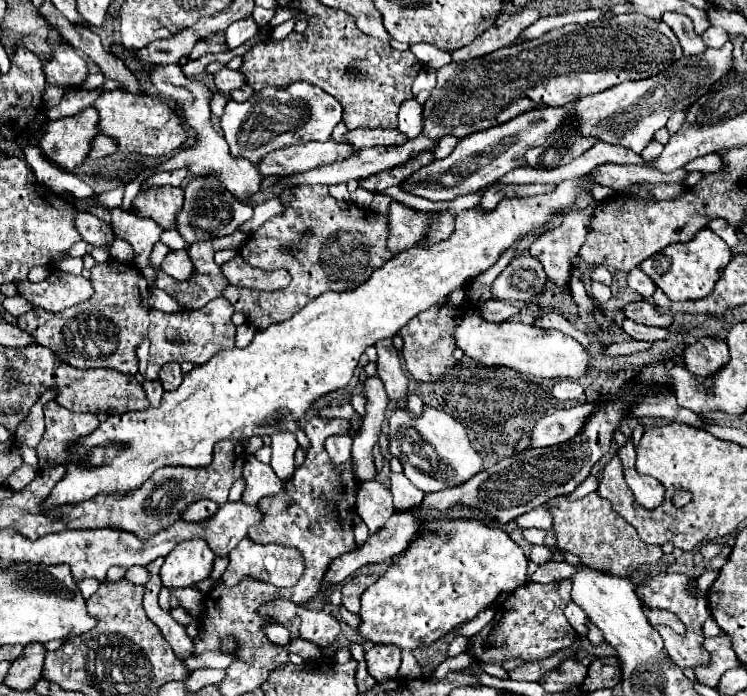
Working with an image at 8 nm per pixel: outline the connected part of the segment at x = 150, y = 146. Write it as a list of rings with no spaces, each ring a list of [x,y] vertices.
[[[102,91],[92,103],[98,111],[98,133],[108,135],[116,141],[122,153],[142,153],[152,157],[164,157],[178,151],[186,141],[186,129],[182,127],[178,115],[160,97],[152,95],[126,95],[126,91]]]

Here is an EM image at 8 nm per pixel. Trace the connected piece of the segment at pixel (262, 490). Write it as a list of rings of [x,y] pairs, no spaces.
[[[250,455],[246,459],[242,476],[246,479],[246,491],[242,495],[242,501],[244,503],[256,505],[262,497],[268,497],[268,495],[284,495],[286,493],[284,481],[276,477],[276,473],[272,471],[270,465],[260,463],[258,459],[254,459],[254,455]]]

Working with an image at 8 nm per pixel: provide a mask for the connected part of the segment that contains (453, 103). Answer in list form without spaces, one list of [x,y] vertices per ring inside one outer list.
[[[614,15],[612,19],[598,19],[586,25],[564,25],[548,31],[544,37],[510,47],[498,49],[484,57],[468,61],[450,61],[438,69],[438,85],[424,103],[424,127],[422,135],[428,139],[440,139],[442,135],[454,135],[458,139],[506,123],[520,113],[538,107],[560,107],[586,95],[602,93],[622,81],[648,79],[662,73],[670,63],[682,57],[682,47],[666,23],[656,23],[646,15]]]

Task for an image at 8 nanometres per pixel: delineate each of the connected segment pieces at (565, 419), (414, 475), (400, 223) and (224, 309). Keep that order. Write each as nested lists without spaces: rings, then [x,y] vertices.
[[[584,403],[584,405],[560,409],[560,411],[554,411],[552,415],[542,417],[536,423],[536,427],[532,429],[528,447],[530,449],[532,447],[548,447],[548,445],[568,441],[572,435],[576,435],[584,427],[588,415],[594,409],[596,409],[596,403]]]
[[[424,407],[424,415],[418,419],[406,409],[394,411],[390,417],[390,451],[402,463],[404,475],[424,493],[458,487],[484,469],[482,453],[476,451],[466,427],[434,407]]]
[[[398,201],[390,203],[388,215],[388,249],[404,251],[426,239],[428,227],[432,227],[432,211],[418,211]]]
[[[224,297],[212,299],[208,305],[204,305],[198,311],[176,311],[176,313],[164,313],[158,309],[150,311],[150,357],[148,357],[148,369],[144,373],[144,379],[156,379],[158,371],[166,363],[206,363],[212,355],[216,355],[222,349],[234,347],[234,335],[236,327],[232,323],[234,309]]]

